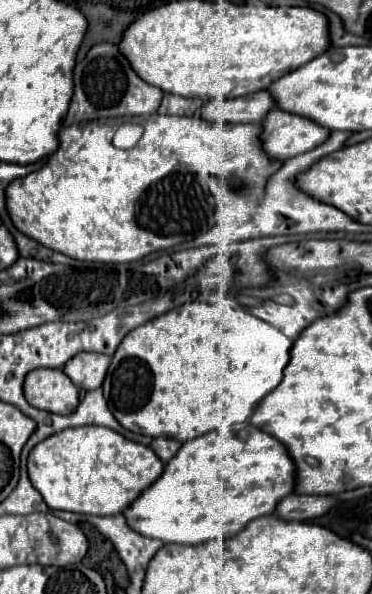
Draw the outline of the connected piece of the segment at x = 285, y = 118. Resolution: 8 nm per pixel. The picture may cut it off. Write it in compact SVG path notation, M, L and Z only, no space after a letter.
M282 109L270 111L262 127L262 147L266 147L266 153L276 159L290 159L302 151L310 151L310 147L318 147L318 143L330 133L316 121Z

